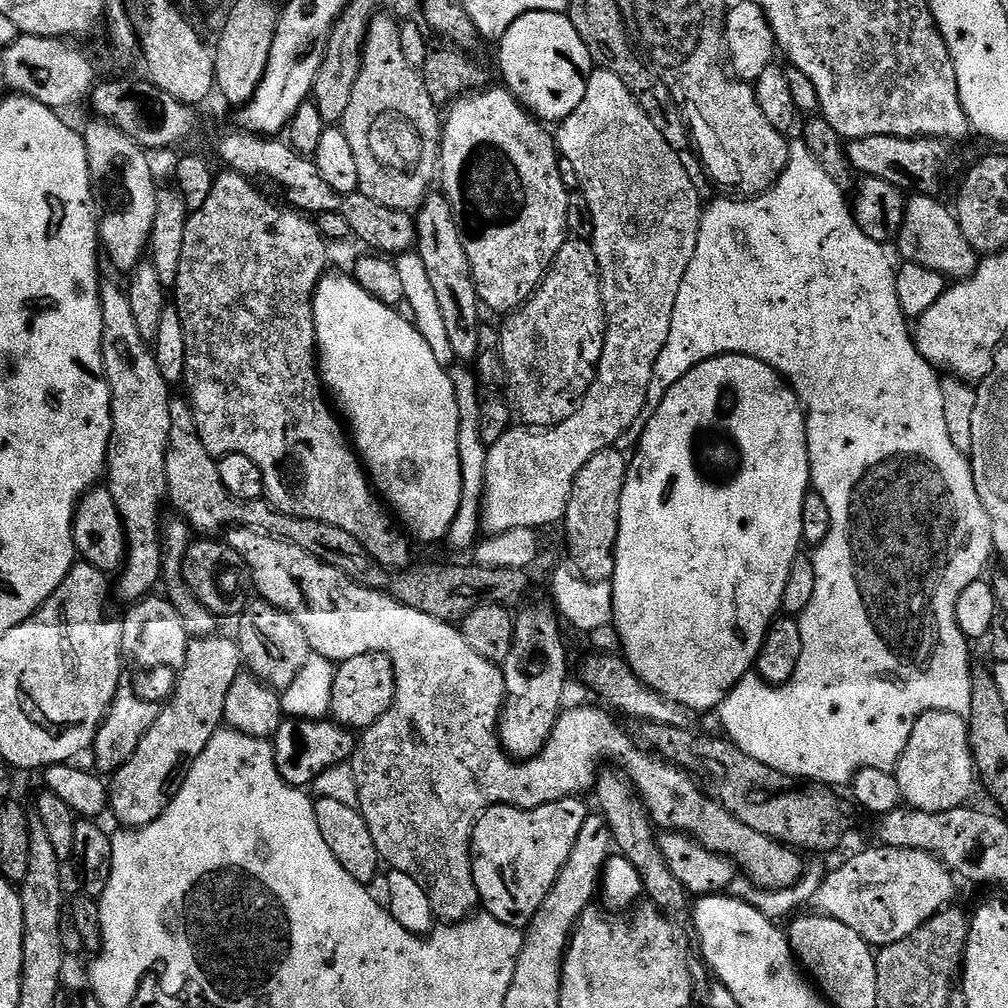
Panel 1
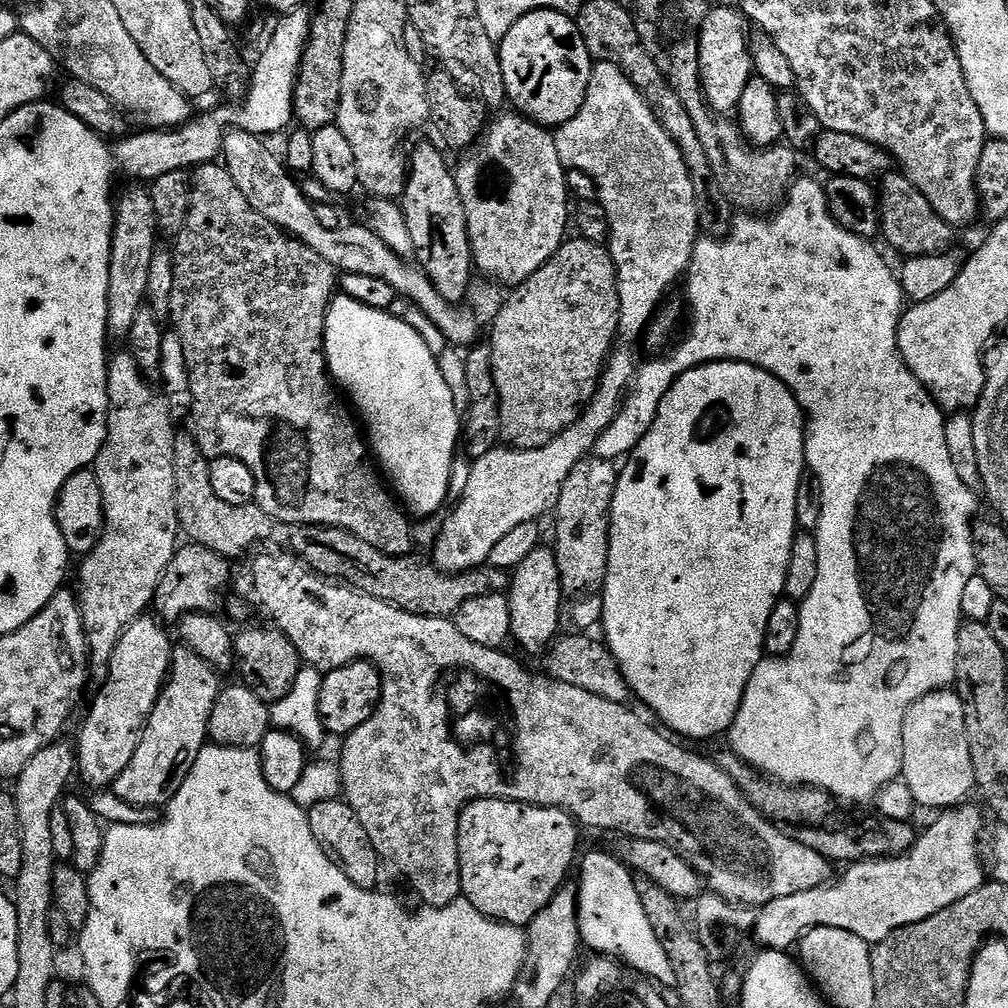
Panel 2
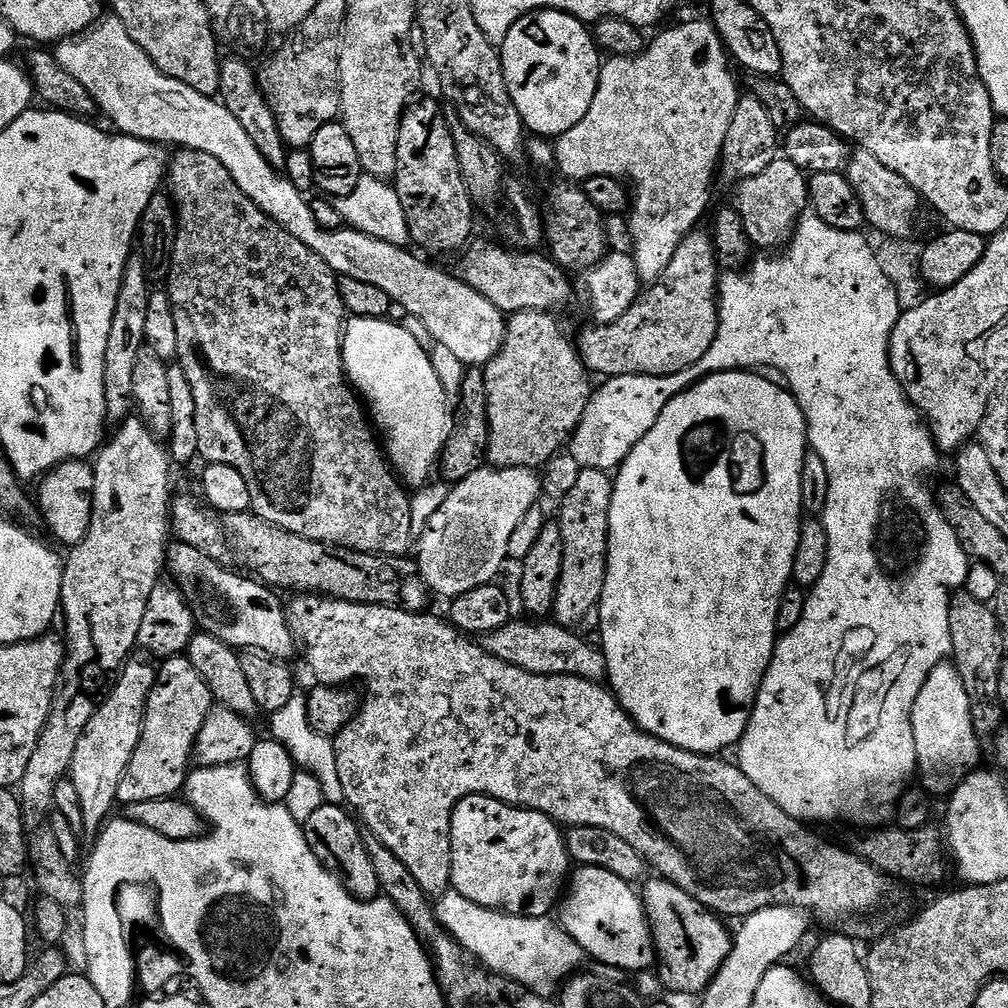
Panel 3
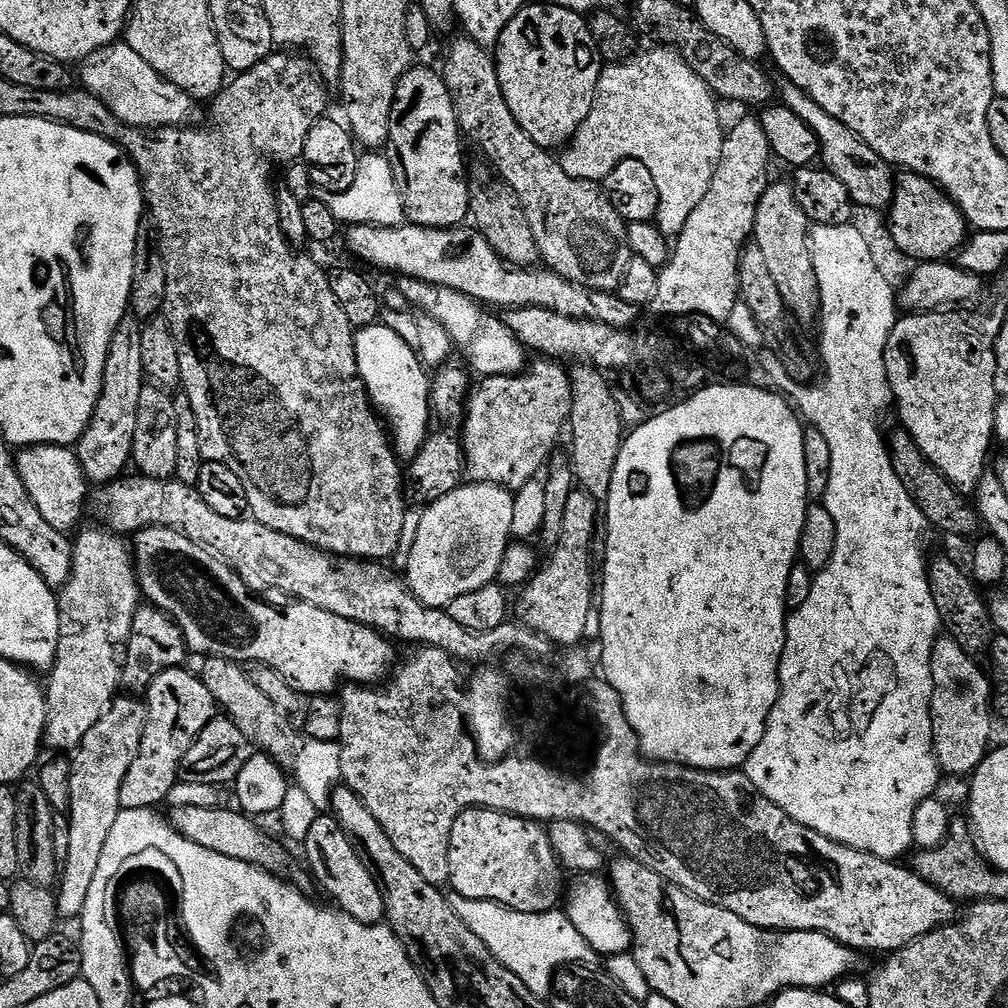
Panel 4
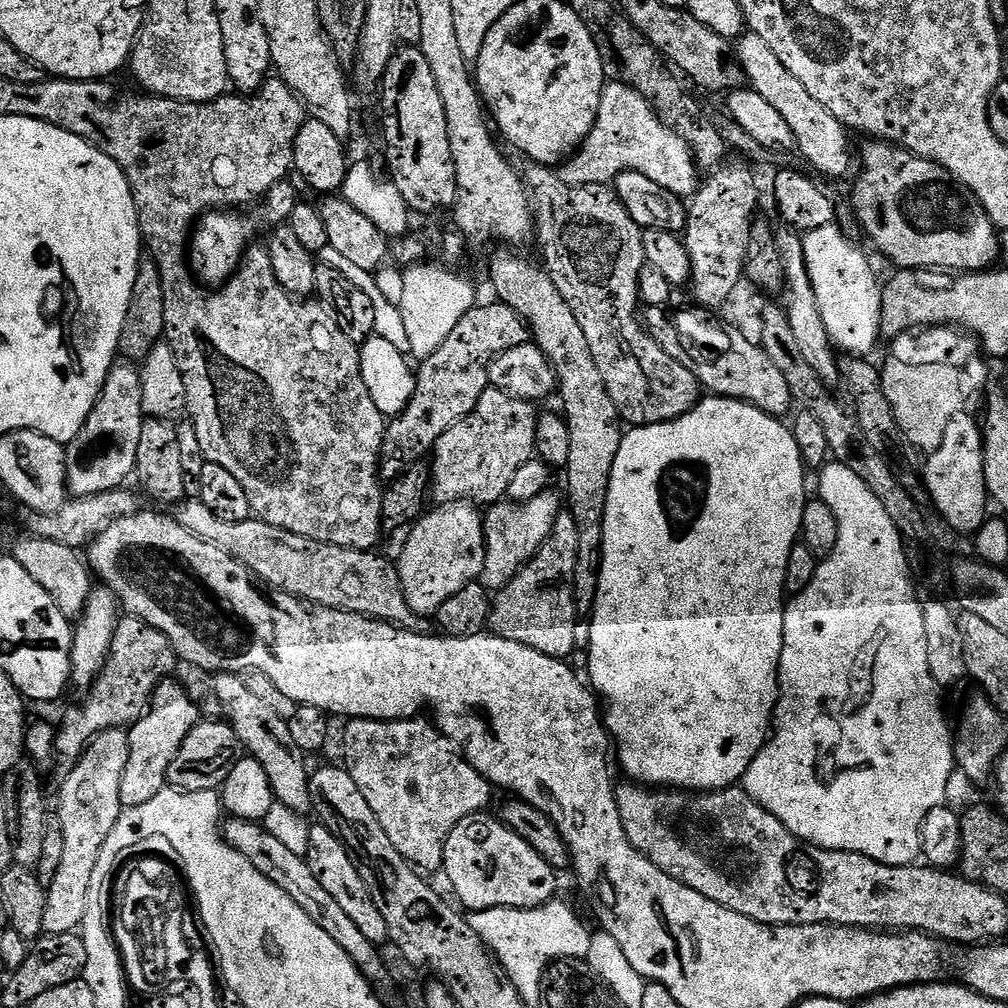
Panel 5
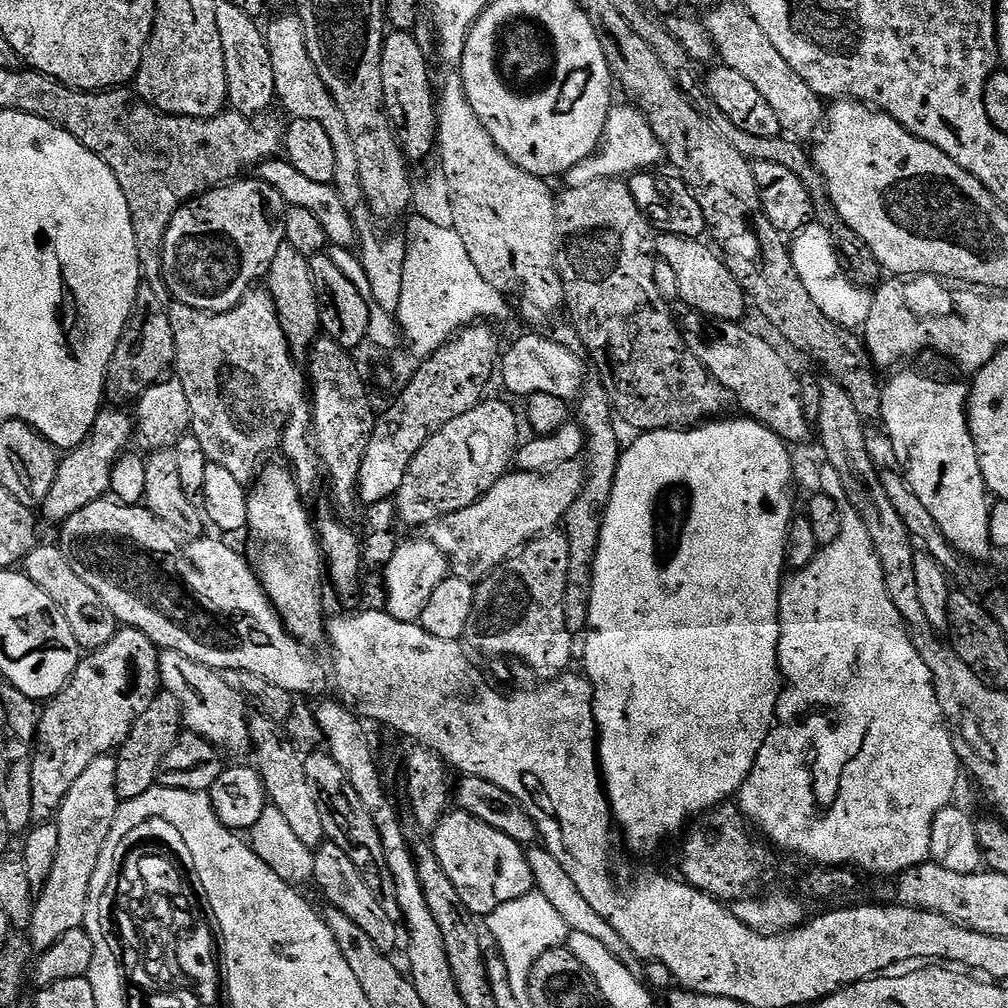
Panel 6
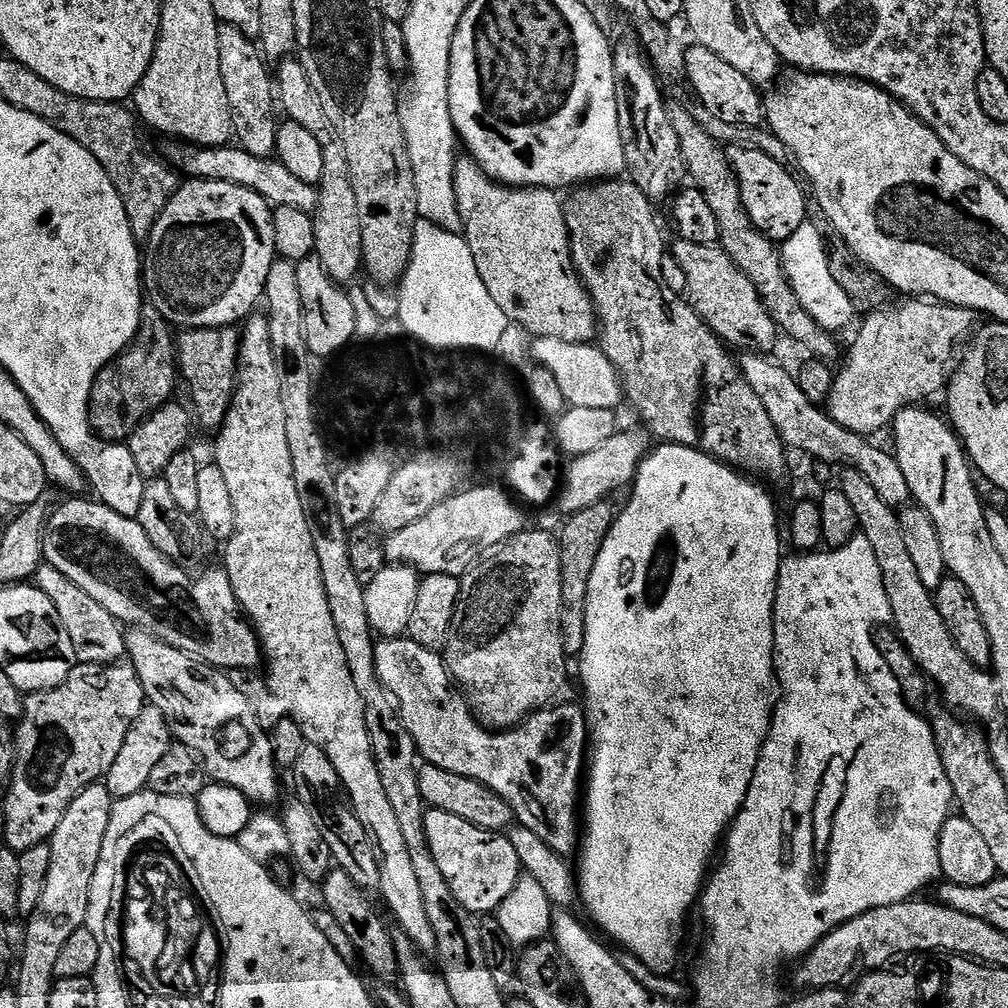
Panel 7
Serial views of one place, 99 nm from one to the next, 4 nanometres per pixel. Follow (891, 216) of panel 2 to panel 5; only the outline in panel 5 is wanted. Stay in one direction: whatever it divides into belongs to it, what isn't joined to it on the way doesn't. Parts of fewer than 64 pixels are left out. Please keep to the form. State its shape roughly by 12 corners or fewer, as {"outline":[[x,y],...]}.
{"outline":[[756,32],[734,47],[747,87],[822,175],[854,168],[849,129]]}

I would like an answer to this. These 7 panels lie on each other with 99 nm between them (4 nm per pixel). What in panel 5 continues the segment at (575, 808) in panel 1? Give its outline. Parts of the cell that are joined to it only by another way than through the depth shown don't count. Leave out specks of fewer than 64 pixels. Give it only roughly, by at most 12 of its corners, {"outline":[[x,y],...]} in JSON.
{"outline":[[495,815],[462,818],[443,875],[478,914],[537,908],[557,869]]}

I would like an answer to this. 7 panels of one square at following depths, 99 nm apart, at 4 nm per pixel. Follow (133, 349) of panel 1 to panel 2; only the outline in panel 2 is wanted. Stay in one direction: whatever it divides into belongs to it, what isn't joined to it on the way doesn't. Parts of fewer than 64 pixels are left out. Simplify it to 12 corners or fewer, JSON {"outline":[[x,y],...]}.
{"outline":[[108,361],[94,471],[80,564],[93,669],[153,607],[182,540],[168,397]]}

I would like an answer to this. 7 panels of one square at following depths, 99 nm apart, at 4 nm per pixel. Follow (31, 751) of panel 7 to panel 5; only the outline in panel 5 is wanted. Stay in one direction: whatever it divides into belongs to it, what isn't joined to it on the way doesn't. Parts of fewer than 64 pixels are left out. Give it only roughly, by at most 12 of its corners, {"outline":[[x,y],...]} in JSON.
{"outline":[[121,615],[84,709],[56,734],[61,773],[135,724],[175,673],[166,634]]}

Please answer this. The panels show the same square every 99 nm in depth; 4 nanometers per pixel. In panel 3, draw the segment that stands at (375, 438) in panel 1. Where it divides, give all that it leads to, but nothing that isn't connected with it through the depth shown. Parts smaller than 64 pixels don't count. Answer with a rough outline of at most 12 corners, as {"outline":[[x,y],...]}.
{"outline":[[349,319],[347,383],[409,489],[437,471],[450,399],[401,323]]}

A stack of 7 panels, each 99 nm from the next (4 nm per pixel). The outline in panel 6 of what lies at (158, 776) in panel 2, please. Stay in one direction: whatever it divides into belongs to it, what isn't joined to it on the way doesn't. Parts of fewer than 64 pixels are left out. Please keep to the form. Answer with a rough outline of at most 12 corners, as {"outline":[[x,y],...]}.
{"outline":[[161,691],[118,749],[121,802],[157,787],[178,742],[178,702]]}

